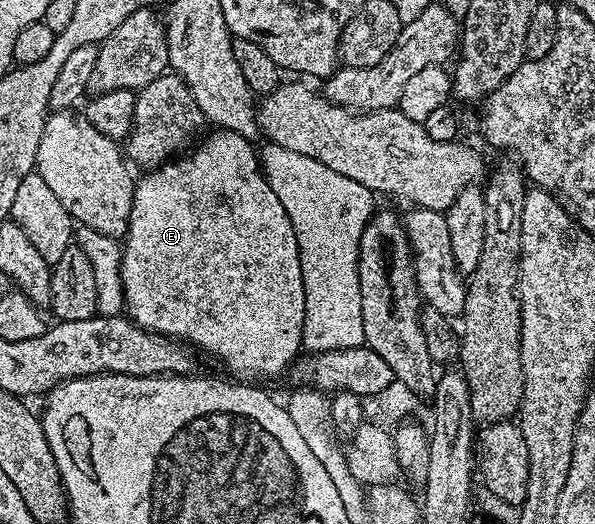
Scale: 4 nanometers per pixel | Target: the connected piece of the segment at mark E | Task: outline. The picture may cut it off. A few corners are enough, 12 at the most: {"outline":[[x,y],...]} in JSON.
{"outline":[[250,138],[133,190],[129,320],[277,377],[299,243]]}

